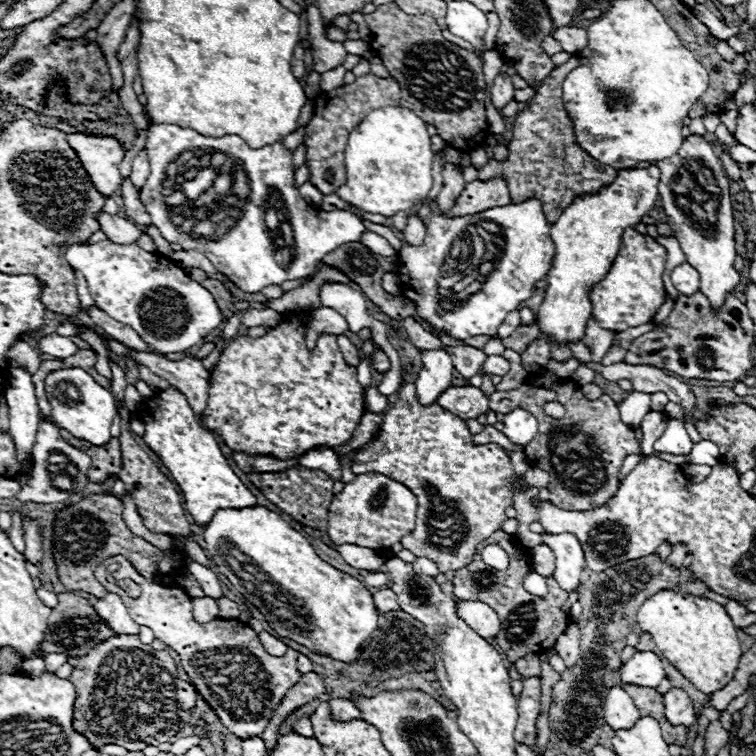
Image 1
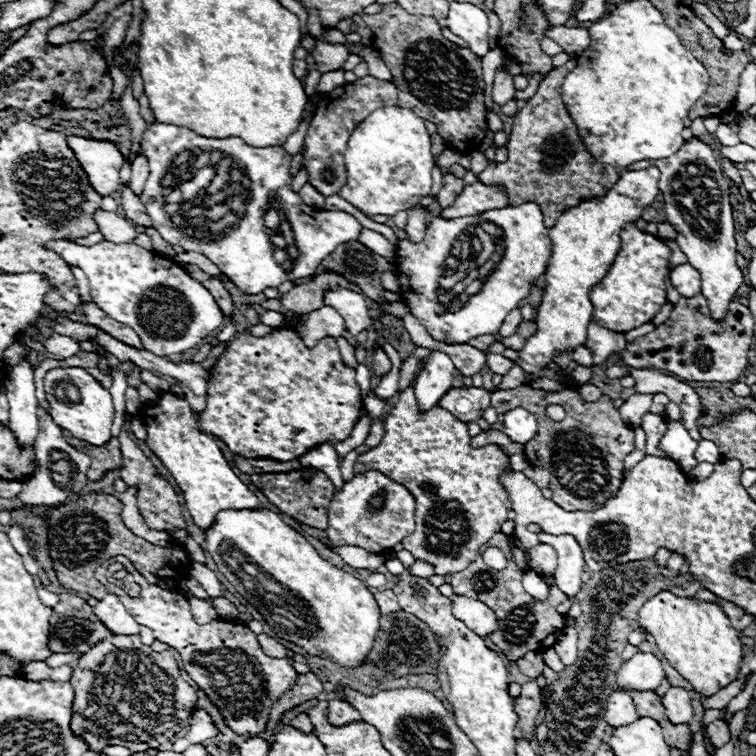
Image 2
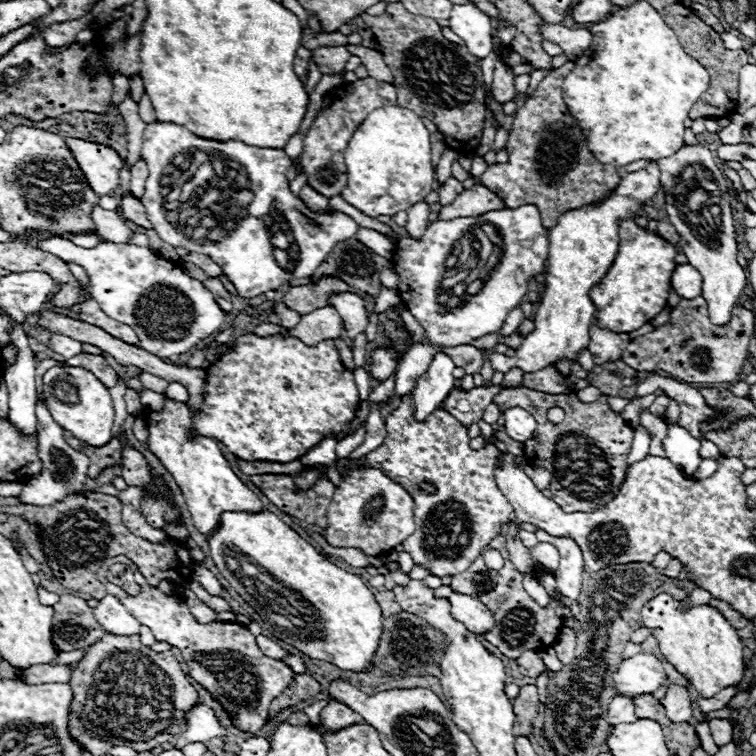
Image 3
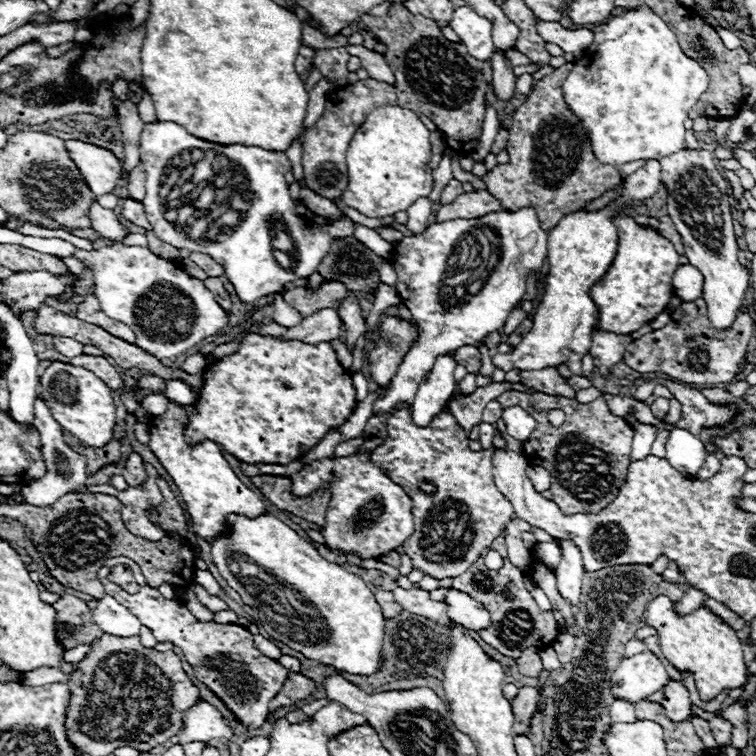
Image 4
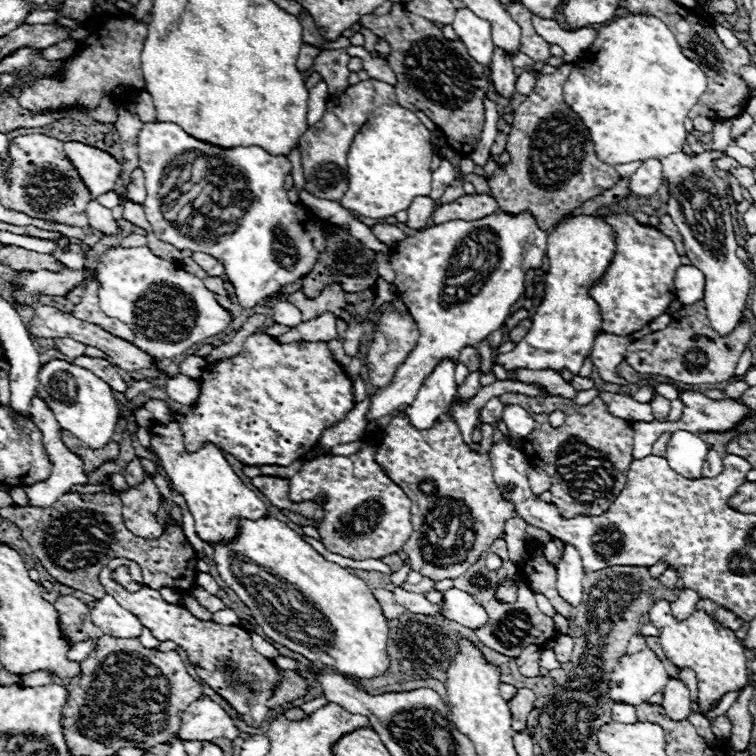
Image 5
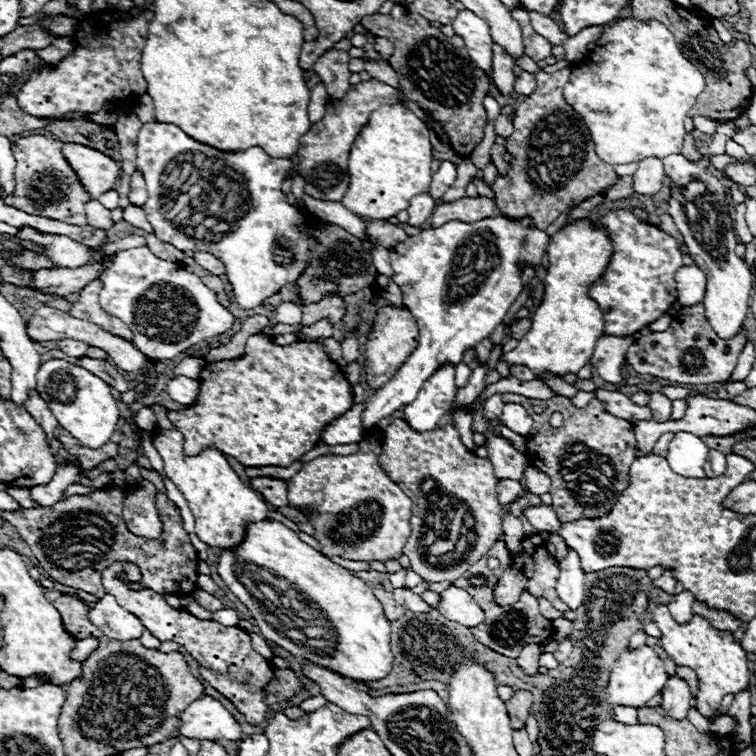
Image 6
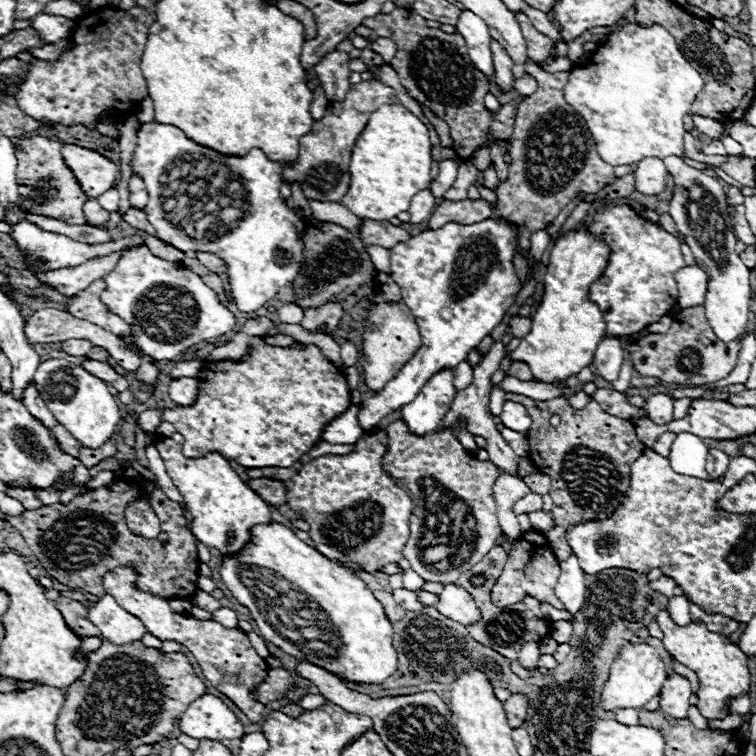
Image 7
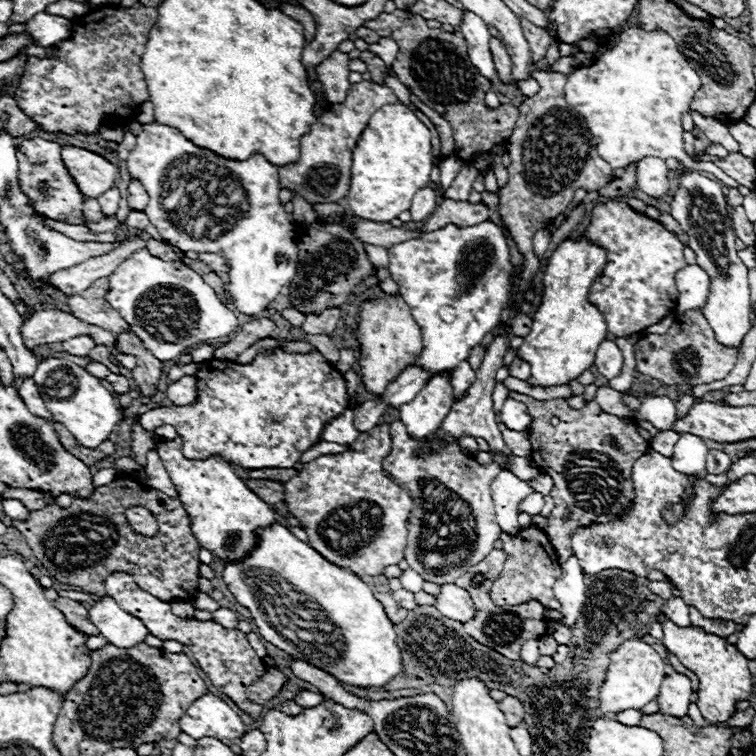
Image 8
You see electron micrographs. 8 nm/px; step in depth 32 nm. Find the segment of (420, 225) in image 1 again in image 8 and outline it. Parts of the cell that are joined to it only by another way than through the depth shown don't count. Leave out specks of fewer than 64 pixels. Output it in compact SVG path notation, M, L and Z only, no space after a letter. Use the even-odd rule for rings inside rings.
M430 186L420 188L420 192L416 192L414 202L412 202L412 208L410 208L412 220L414 220L414 222L426 220L426 218L436 210L438 200L440 200L440 198L436 196L436 192L434 192Z

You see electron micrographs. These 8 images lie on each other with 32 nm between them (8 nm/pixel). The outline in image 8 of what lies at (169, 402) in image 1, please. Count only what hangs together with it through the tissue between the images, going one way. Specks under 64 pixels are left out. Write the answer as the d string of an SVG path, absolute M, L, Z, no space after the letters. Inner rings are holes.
M182 440L162 442L158 456L180 496L184 510L190 516L190 530L194 538L210 550L216 558L226 562L238 562L258 546L256 528L266 528L276 524L272 508L260 500L246 484L236 476L234 468L220 458L208 460L188 460L182 456Z

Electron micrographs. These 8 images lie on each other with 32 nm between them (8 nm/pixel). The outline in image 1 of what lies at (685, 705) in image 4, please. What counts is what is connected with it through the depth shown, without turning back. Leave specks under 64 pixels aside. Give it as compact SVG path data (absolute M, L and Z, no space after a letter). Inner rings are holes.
M670 688L664 694L664 708L666 708L666 718L672 726L692 726L694 724L694 706L688 694L680 688Z

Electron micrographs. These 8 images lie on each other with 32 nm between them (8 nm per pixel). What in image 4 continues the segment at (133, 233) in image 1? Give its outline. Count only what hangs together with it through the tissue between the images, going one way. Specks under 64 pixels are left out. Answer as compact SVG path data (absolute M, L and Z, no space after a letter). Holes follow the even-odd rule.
M94 202L88 210L88 216L92 220L92 228L104 236L104 238L112 238L112 240L122 240L126 236L126 230L122 228L122 224L118 222L118 218L114 216L112 210L102 208L98 202Z

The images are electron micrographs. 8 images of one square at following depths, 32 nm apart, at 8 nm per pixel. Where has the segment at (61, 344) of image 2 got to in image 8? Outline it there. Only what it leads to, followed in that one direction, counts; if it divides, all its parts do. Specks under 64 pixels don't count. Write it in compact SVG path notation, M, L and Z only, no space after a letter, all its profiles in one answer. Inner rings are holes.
M76 336L76 338L70 338L70 340L66 340L66 342L62 342L62 346L64 346L64 350L68 352L68 354L74 354L74 356L86 356L96 344L94 344L94 340L90 338L90 336Z

